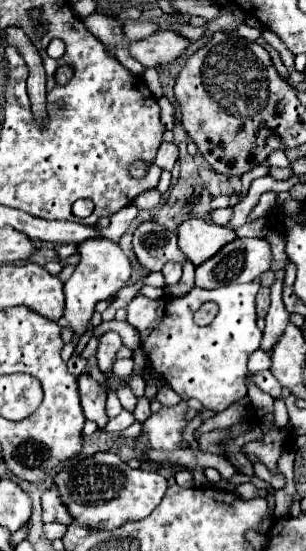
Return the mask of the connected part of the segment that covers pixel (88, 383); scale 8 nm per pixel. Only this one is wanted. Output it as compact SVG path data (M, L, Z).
M89 373L79 375L77 381L79 381L79 395L81 395L85 417L89 421L95 421L99 425L99 429L103 429L109 421L109 415L105 411L105 401L107 401L105 387L101 383L97 383Z

